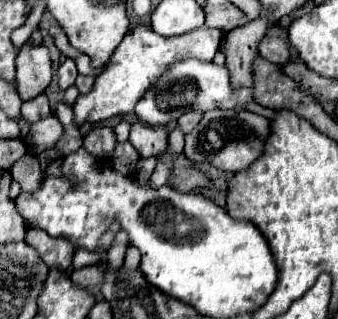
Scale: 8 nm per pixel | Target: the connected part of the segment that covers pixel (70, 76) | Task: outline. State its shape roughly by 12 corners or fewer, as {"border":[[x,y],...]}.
{"border":[[68,57],[58,69],[60,87],[68,89],[78,71]]}

